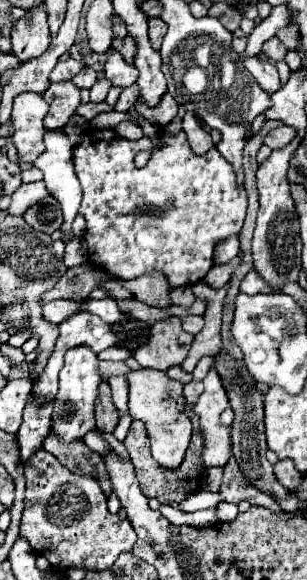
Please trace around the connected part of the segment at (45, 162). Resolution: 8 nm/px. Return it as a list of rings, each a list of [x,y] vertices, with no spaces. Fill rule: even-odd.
[[[45,130],[45,136],[43,136],[43,144],[45,144],[45,150],[39,154],[39,158],[33,162],[41,172],[43,172],[43,182],[49,190],[49,194],[53,198],[57,198],[61,210],[63,210],[63,226],[61,226],[61,240],[67,244],[69,240],[73,240],[73,232],[71,232],[71,224],[73,224],[73,218],[77,216],[77,210],[79,210],[79,204],[81,204],[81,186],[79,186],[79,180],[75,176],[75,170],[73,170],[73,160],[71,160],[71,148],[73,148],[73,142],[71,138],[65,134],[65,130]]]

